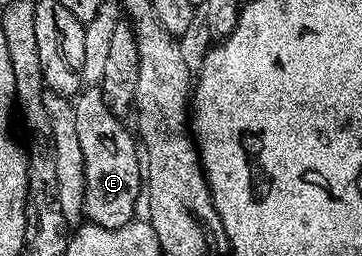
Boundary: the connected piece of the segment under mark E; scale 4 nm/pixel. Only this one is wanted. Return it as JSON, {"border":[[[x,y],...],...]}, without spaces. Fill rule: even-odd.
{"border":[[[90,85],[73,100],[76,137],[80,141],[82,168],[86,192],[82,214],[98,227],[116,229],[135,218],[138,195],[144,191],[144,167],[140,162],[140,147],[135,136],[125,127],[123,120],[108,109],[101,90]]]}

